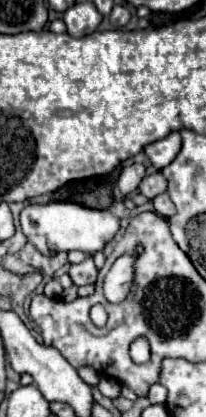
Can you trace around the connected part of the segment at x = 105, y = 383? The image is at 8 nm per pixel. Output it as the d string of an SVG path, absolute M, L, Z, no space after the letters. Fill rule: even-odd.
M102 377L100 383L98 383L98 389L104 397L110 397L110 399L116 399L120 397L120 389L122 389L122 383L118 379L112 379L112 377Z

